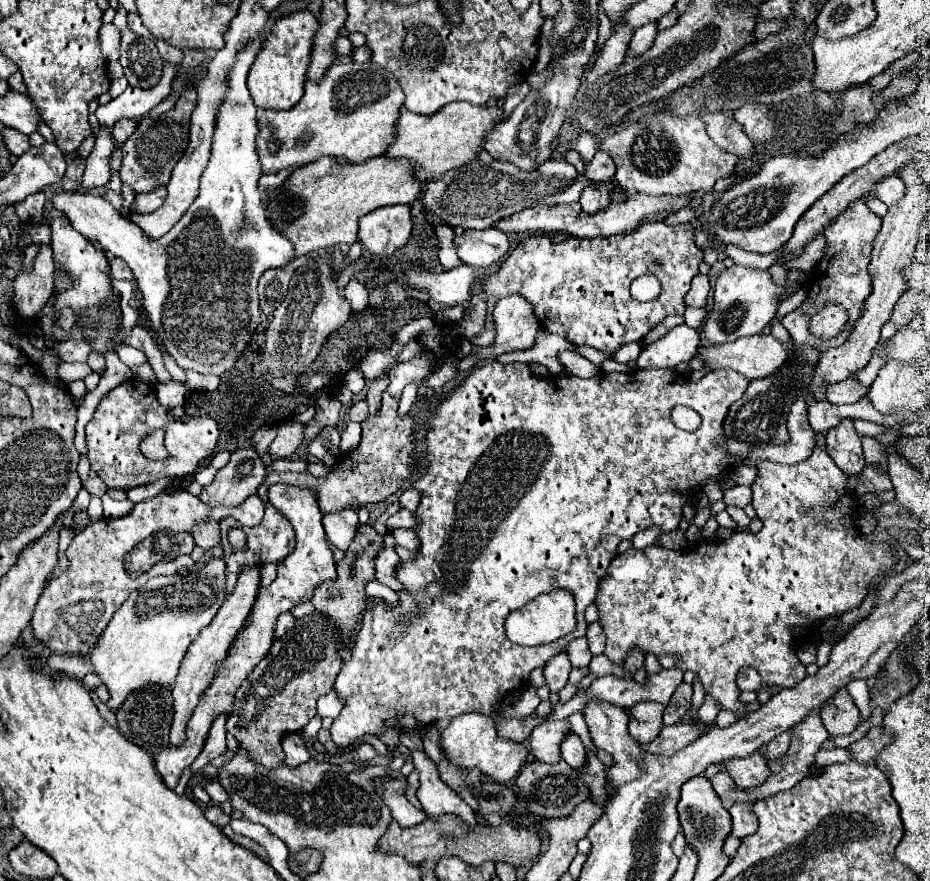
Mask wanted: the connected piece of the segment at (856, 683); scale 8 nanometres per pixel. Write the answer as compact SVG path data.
M854 679L848 683L848 693L852 695L856 707L860 709L860 715L862 719L868 719L870 715L870 691L868 691L868 685L864 679Z

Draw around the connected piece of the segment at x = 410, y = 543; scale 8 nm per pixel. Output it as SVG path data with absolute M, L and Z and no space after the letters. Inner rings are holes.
M394 529L394 531L392 531L392 535L394 535L394 539L396 539L396 543L398 543L398 545L402 545L402 547L410 549L412 553L416 551L418 537L416 537L416 533L414 533L412 529Z

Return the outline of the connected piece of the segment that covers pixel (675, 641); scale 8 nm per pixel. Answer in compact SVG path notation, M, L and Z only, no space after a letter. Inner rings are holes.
M816 433L816 447L814 447L812 455L806 461L796 463L796 465L780 465L780 463L772 463L772 461L764 459L764 461L758 461L756 463L756 469L758 469L758 475L756 475L756 479L752 483L752 506L756 510L757 517L763 524L762 529L758 533L734 531L726 541L724 539L712 539L710 543L698 543L694 549L680 549L680 551L676 551L676 549L664 549L660 545L650 545L648 547L648 553L646 551L638 551L638 549L630 549L628 553L618 553L614 557L614 561L610 563L606 577L600 579L600 583L598 583L598 595L596 595L596 607L598 607L598 613L600 613L598 623L602 625L604 635L608 637L604 655L612 663L622 665L626 661L626 657L634 649L640 649L644 655L652 653L656 657L676 655L676 667L680 671L692 671L702 681L702 687L704 687L706 695L712 697L714 701L718 701L718 705L724 711L736 713L738 719L746 719L746 715L750 713L748 707L746 707L746 703L740 701L740 693L742 691L736 685L736 675L738 675L740 669L744 669L744 667L756 669L766 685L778 685L782 689L796 687L808 675L806 673L806 667L796 657L796 639L794 639L796 627L812 625L818 619L840 617L846 611L852 611L852 609L860 607L862 601L868 595L870 583L876 577L884 575L888 569L892 569L898 563L898 559L894 555L894 549L896 549L894 543L888 543L888 541L872 543L866 537L862 537L860 531L856 529L856 521L854 521L856 499L852 495L848 495L850 475L842 473L842 469L836 467L836 463L830 459L830 455L826 453L826 445L824 445L824 435L822 433Z

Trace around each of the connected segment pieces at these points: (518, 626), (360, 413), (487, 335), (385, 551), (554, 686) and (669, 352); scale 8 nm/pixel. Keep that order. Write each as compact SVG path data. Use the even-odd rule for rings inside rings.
M552 589L534 597L524 607L512 611L506 619L506 635L510 641L518 645L542 645L552 643L576 629L576 611L574 611L574 595L570 589Z
M358 399L358 401L350 407L350 419L362 423L366 417L368 417L368 403L366 403L366 399Z
M492 328L490 330L486 329L486 332L481 332L478 335L471 337L469 341L474 346L478 347L488 347L492 344L496 336L496 329Z
M384 545L384 547L378 551L376 559L374 559L376 579L378 579L380 583L384 583L386 587L394 589L394 591L400 591L400 583L398 583L396 577L394 577L394 567L396 567L398 563L400 563L400 557L398 557L396 551L394 551L392 547L388 547L388 545Z
M558 653L556 657L552 657L552 661L548 661L548 665L544 667L546 685L550 687L550 691L560 691L568 683L570 671L572 671L572 665L568 659L568 653Z
M684 323L668 331L662 339L644 345L636 365L640 369L674 369L678 363L690 361L698 345L698 331Z

